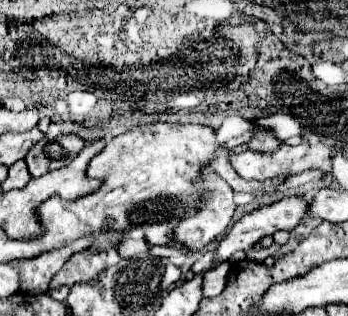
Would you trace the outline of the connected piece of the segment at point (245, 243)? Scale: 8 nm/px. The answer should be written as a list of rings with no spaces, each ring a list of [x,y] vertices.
[[[287,197],[287,199],[281,199],[273,205],[267,205],[267,207],[261,207],[261,209],[255,209],[247,215],[243,215],[231,229],[229,233],[221,239],[219,247],[215,249],[215,259],[213,263],[223,263],[227,261],[233,253],[237,251],[249,251],[259,239],[263,239],[265,235],[273,235],[275,231],[291,231],[297,223],[303,221],[303,217],[307,215],[307,203],[301,199],[301,197]]]

